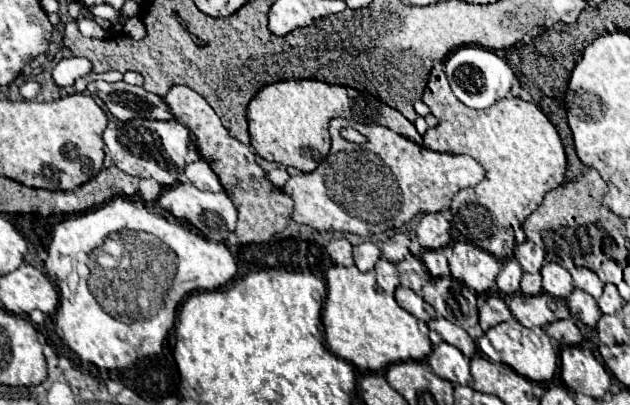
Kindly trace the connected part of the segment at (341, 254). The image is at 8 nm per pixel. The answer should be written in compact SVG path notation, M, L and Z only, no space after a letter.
M332 240L328 246L326 246L328 254L332 256L332 260L340 266L352 266L354 260L352 260L352 244L348 240Z

